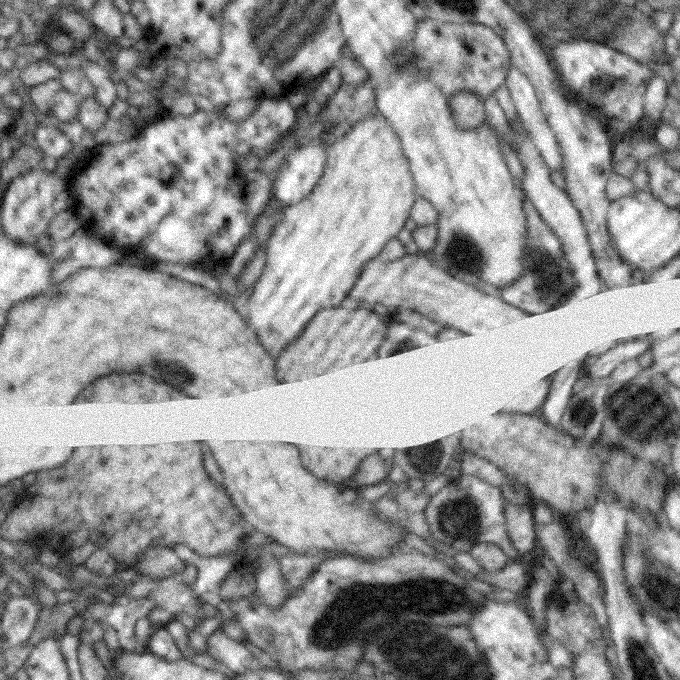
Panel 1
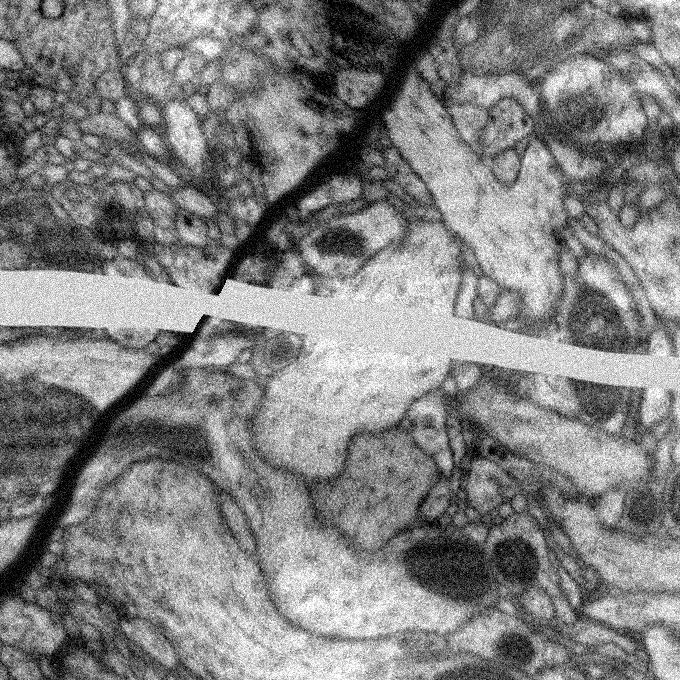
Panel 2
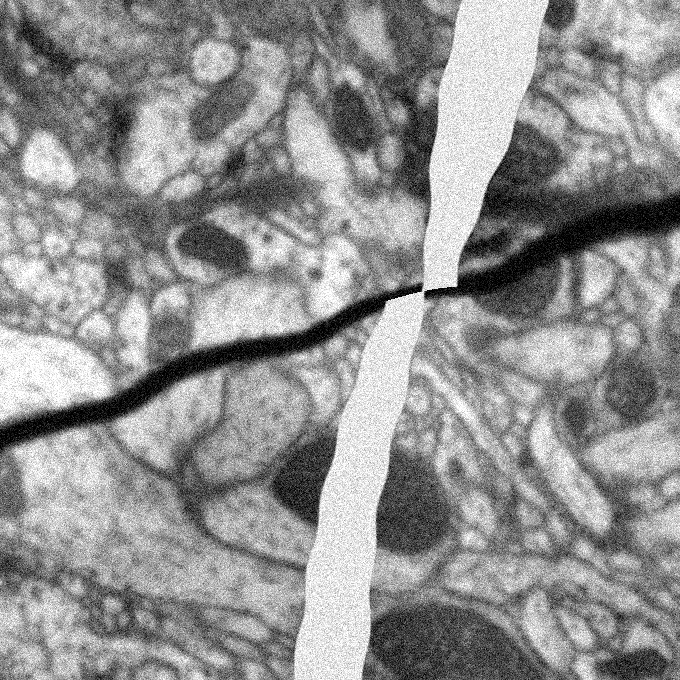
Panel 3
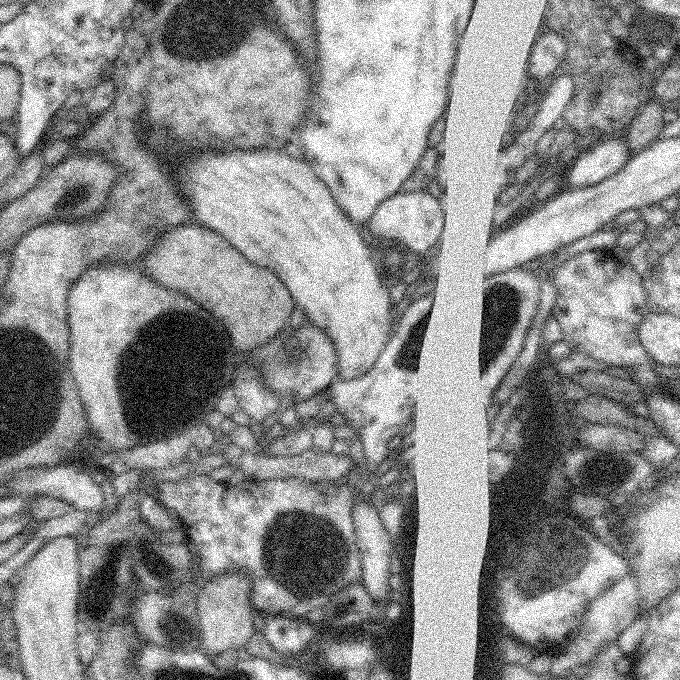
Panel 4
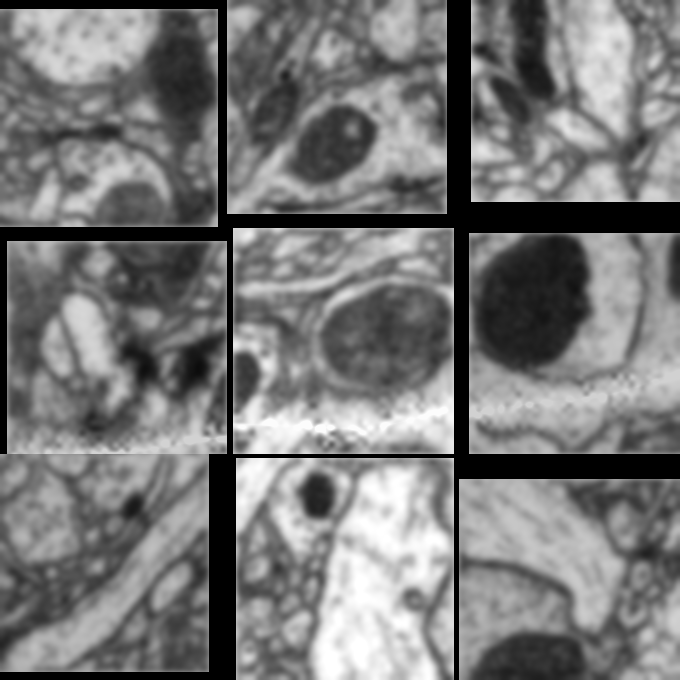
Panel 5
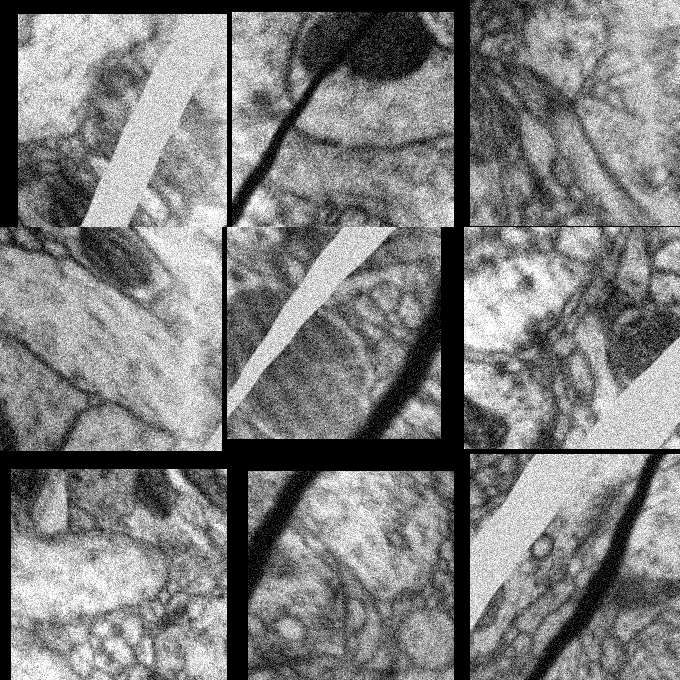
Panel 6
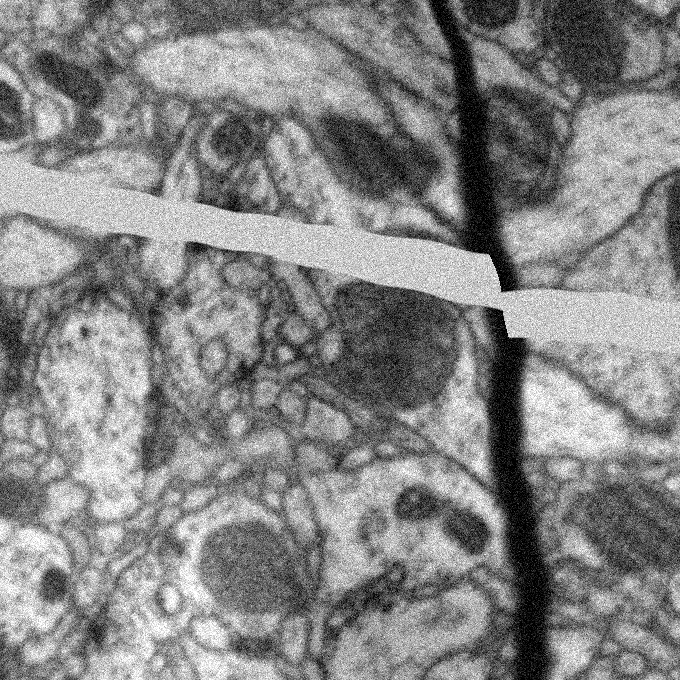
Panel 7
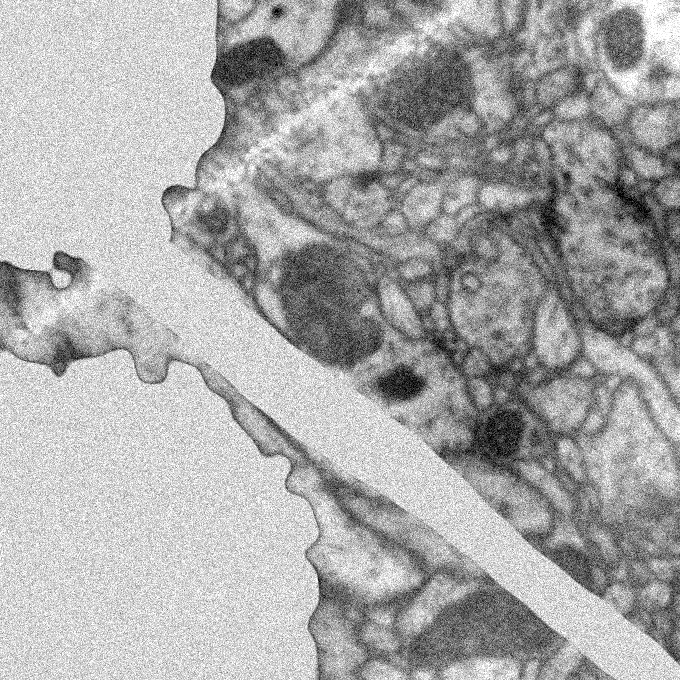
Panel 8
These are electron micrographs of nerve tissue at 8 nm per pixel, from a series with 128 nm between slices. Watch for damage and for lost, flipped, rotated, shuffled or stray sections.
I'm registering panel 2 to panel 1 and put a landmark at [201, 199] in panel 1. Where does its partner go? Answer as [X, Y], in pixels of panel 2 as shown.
[248, 276]

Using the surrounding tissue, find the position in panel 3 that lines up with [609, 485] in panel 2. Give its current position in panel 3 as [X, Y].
[544, 375]

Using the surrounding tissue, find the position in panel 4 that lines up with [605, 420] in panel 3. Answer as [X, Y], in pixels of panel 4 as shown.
[159, 601]

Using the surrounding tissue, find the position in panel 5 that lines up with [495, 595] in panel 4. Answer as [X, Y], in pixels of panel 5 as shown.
[160, 167]

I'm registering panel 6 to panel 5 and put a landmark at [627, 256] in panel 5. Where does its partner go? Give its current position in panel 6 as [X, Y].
[391, 124]

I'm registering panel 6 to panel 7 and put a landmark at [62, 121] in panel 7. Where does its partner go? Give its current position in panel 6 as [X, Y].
[184, 500]

